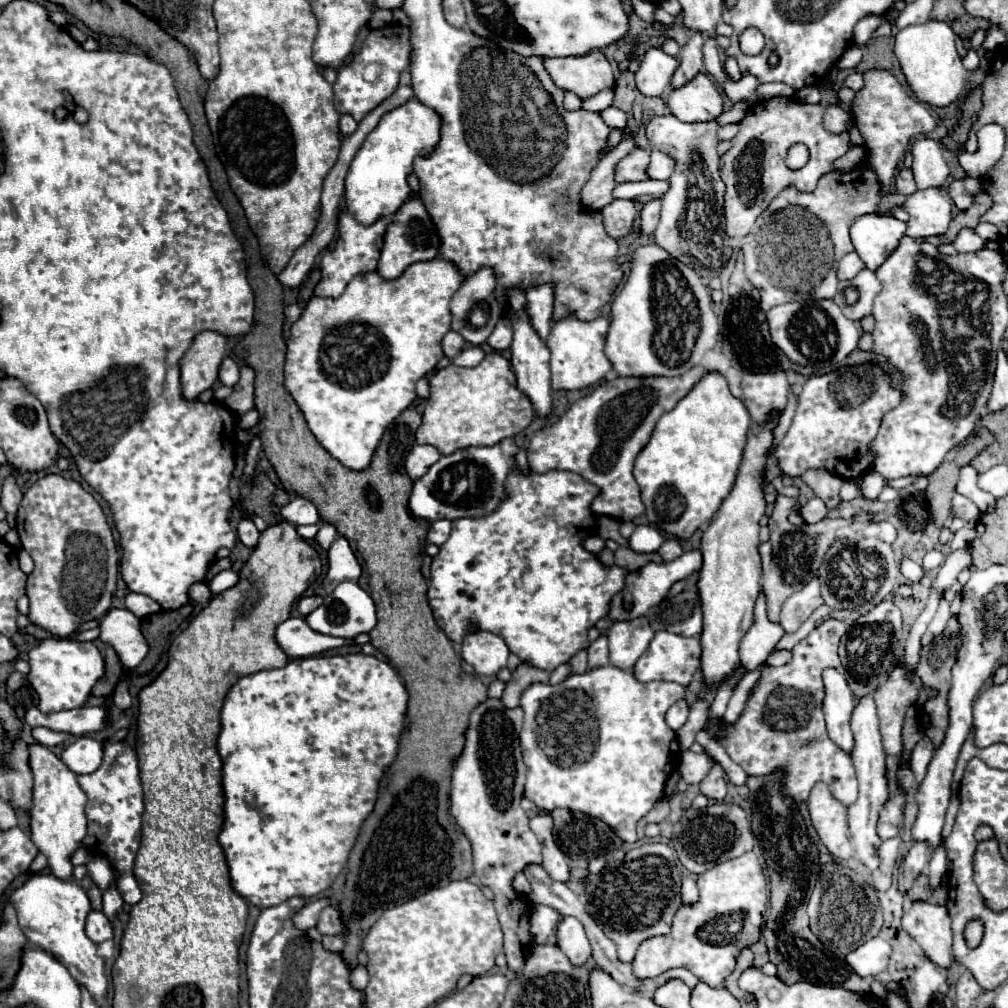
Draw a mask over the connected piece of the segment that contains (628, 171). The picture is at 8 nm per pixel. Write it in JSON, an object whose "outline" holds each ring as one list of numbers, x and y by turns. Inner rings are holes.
{"outline":[[634,148,626,158,622,158,616,166,616,182,640,182,648,180,646,168,650,164,650,152,642,148]]}

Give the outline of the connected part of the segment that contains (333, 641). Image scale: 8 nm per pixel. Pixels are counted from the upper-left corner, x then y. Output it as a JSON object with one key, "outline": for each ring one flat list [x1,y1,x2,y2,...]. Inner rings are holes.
{"outline":[[300,616,284,620,276,628,276,640,288,658,314,656,314,654,320,654,320,652,326,652,332,648,346,646,350,642,344,638,334,638,334,636,314,632]]}

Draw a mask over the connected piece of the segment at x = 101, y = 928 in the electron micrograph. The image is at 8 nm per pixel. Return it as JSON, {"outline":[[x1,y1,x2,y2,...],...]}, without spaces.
{"outline":[[90,912,88,918,86,918,86,934,92,942,100,944,104,940,110,940,112,938,112,926,110,926,110,920,102,914,102,912]]}

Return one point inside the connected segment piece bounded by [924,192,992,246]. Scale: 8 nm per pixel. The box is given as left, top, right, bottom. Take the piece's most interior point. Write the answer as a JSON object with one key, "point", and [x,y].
{"point":[969,219]}

